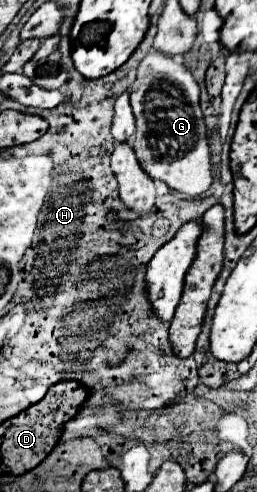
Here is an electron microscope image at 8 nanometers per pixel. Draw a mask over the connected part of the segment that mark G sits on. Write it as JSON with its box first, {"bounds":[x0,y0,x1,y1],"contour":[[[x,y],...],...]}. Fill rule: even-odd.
{"bounds":[130,47,212,197],"contour":[[[154,47],[138,65],[138,75],[130,91],[130,105],[136,117],[134,151],[152,179],[164,181],[170,189],[188,197],[200,197],[212,183],[210,149],[206,143],[206,125],[200,111],[200,87],[192,73]]]}

